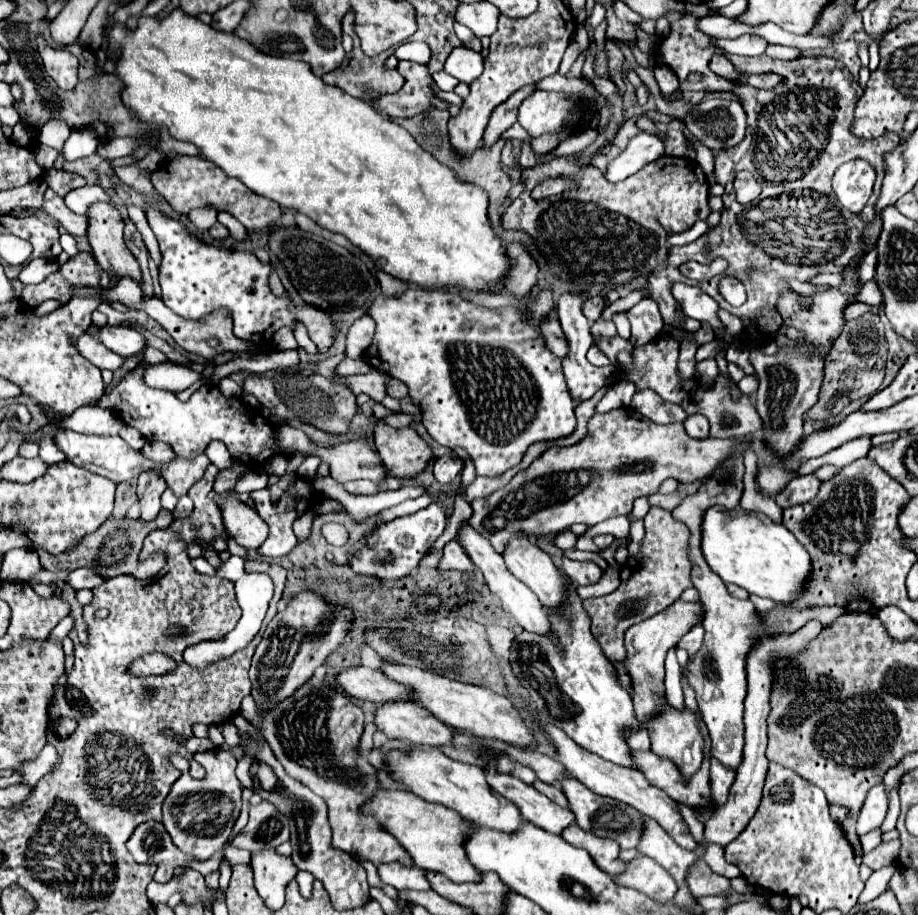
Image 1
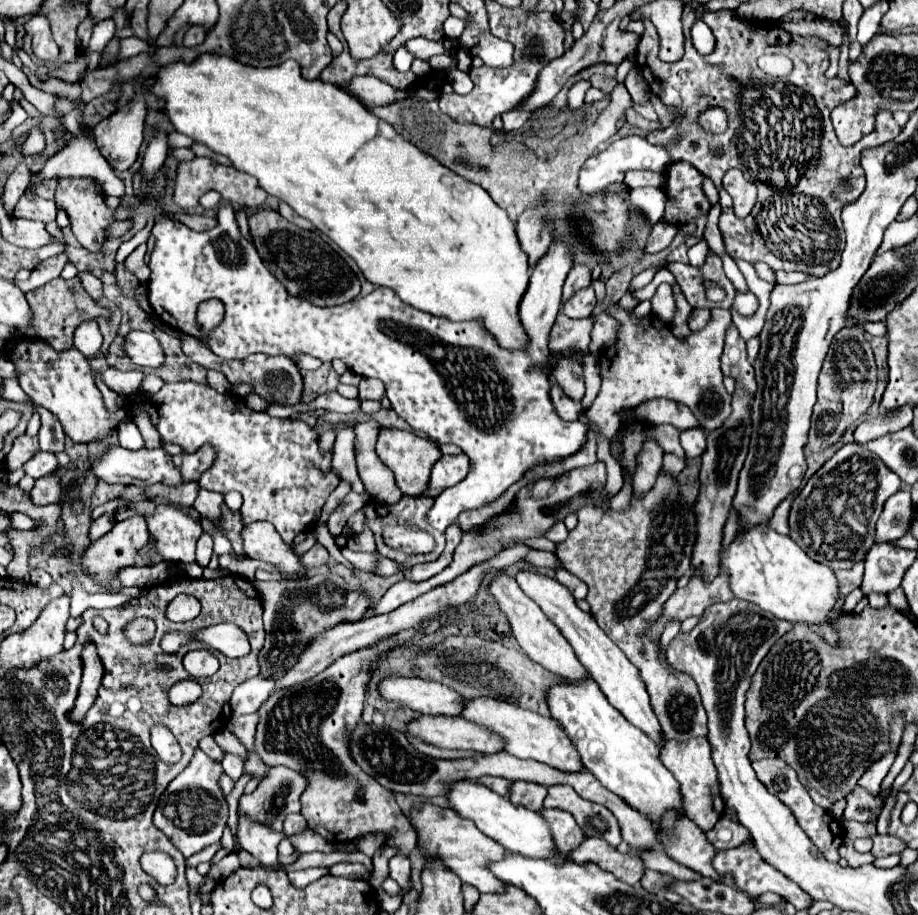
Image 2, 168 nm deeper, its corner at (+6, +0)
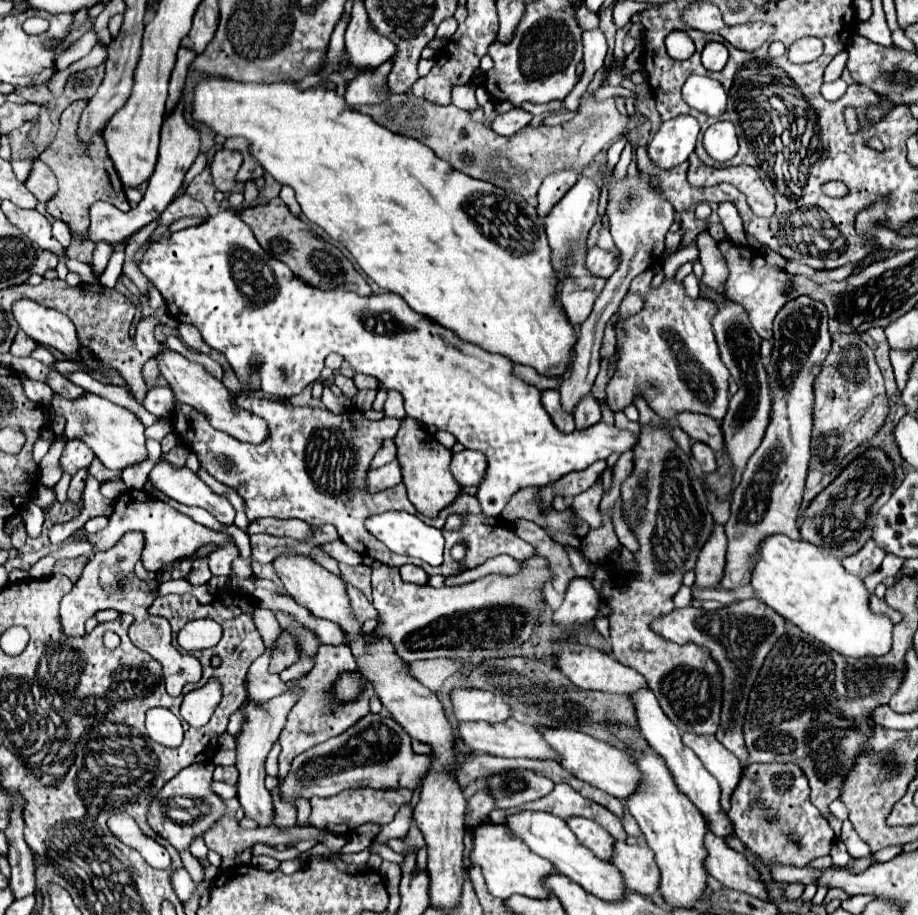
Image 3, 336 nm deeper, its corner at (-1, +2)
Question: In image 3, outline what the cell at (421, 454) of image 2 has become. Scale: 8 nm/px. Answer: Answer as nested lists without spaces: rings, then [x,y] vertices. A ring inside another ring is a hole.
[[[404,418],[402,426],[398,430],[396,436],[396,446],[398,446],[398,460],[402,466],[402,476],[404,476],[404,484],[408,490],[408,498],[414,504],[414,508],[428,516],[428,518],[436,518],[440,510],[444,510],[446,506],[450,506],[462,486],[454,480],[452,472],[450,472],[450,460],[452,460],[452,452],[448,448],[444,448],[432,434],[428,434],[416,420],[412,418]],[[426,434],[426,440],[424,440]]]

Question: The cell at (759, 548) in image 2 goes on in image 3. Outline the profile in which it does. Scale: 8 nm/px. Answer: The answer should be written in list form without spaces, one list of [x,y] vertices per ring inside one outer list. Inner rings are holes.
[[[770,536],[766,544],[760,546],[758,552],[758,562],[752,574],[752,586],[758,594],[758,598],[774,608],[782,618],[790,620],[796,624],[802,632],[810,634],[812,638],[820,640],[834,652],[846,656],[846,658],[878,658],[890,652],[892,648],[892,628],[894,624],[890,622],[888,616],[876,614],[870,610],[870,596],[872,592],[866,590],[864,582],[846,572],[844,566],[838,562],[836,556],[822,552],[818,546],[804,542],[804,540],[790,540],[786,536]]]

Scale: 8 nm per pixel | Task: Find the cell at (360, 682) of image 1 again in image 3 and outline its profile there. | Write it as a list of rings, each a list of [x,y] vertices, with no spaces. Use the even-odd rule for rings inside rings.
[[[454,690],[452,692],[454,716],[460,722],[504,722],[512,716],[510,704],[486,690]]]

